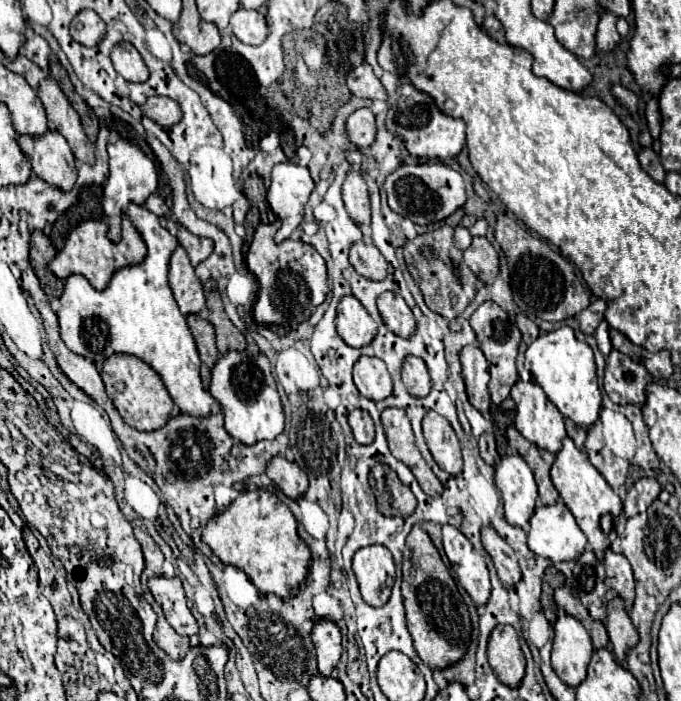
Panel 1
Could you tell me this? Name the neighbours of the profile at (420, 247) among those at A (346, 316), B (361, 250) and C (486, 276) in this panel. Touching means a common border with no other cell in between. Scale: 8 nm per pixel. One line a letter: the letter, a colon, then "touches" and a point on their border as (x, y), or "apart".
A: apart
B: apart
C: touches (468, 267)

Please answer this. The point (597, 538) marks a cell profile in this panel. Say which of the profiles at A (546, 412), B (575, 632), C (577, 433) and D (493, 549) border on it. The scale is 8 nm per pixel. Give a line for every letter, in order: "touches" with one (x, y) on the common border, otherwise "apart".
A: touches (561, 444)
B: apart
C: touches (575, 444)
D: apart

